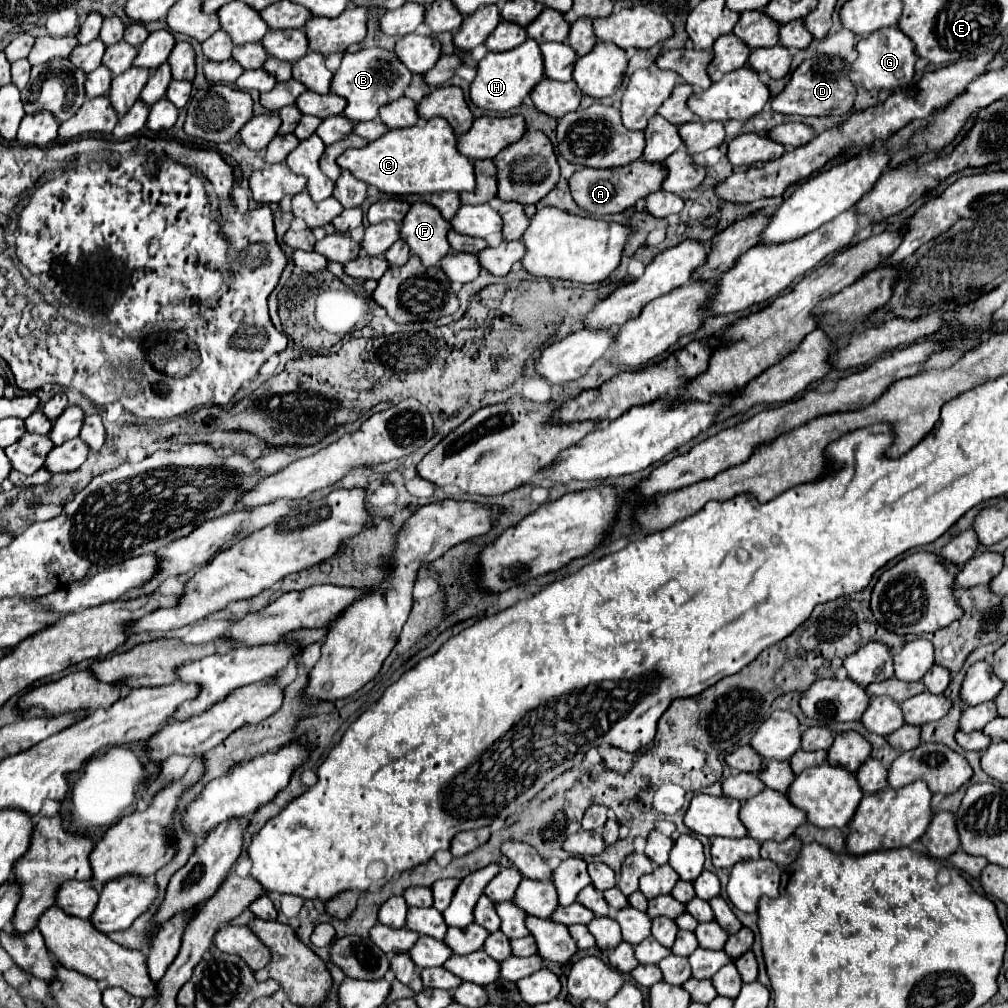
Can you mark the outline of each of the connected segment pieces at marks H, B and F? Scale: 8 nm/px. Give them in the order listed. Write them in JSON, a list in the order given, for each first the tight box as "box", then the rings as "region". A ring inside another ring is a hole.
[{"box":[470,39,544,111],"region":[[[532,39],[524,41],[520,47],[506,53],[488,53],[476,67],[478,75],[470,85],[470,99],[476,107],[486,111],[508,111],[518,107],[524,97],[536,87],[536,83],[544,77],[542,71],[542,53],[540,45]]]},{"box":[330,47,412,121],"region":[[[372,47],[372,49],[360,49],[356,53],[346,53],[342,59],[340,69],[336,71],[332,83],[330,83],[330,93],[344,97],[346,99],[346,109],[344,115],[354,121],[372,121],[378,117],[378,107],[400,99],[404,95],[404,89],[410,85],[412,73],[394,59],[394,51],[386,51],[382,47]]]},{"box":[400,203,450,267],"region":[[[414,203],[400,225],[400,239],[410,247],[412,255],[418,255],[424,267],[438,265],[438,261],[448,253],[450,245],[446,241],[446,233],[450,231],[450,223],[438,215],[438,209],[430,207],[430,203]]]}]

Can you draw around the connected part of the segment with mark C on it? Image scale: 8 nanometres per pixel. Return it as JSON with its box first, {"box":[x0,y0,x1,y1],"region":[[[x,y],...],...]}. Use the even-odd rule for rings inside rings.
{"box":[338,117,476,197],"region":[[[438,117],[406,129],[390,129],[362,149],[346,149],[346,153],[338,157],[338,165],[366,185],[396,197],[410,193],[428,195],[434,191],[462,193],[476,187],[472,163],[458,153],[454,131],[450,131],[450,125]]]}

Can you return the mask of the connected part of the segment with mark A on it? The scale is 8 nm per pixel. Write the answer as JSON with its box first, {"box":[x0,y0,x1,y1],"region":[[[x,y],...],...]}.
{"box":[568,159,666,219],"region":[[[638,159],[614,171],[600,171],[600,169],[590,169],[590,167],[578,169],[568,179],[568,187],[576,205],[584,209],[588,215],[600,219],[604,215],[622,213],[624,209],[634,207],[634,203],[638,203],[640,199],[646,199],[646,195],[650,195],[652,191],[658,191],[662,187],[664,177],[666,177],[664,165],[652,165],[652,163],[644,163],[642,159]]]}

